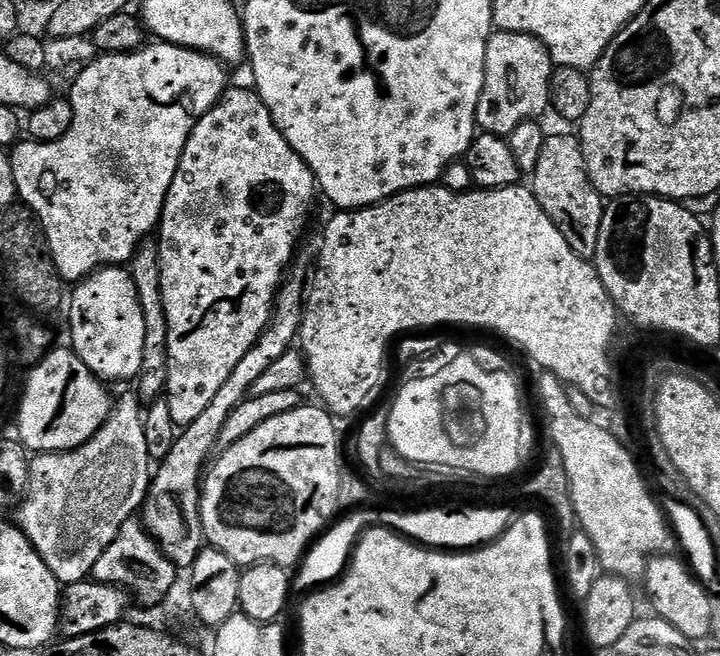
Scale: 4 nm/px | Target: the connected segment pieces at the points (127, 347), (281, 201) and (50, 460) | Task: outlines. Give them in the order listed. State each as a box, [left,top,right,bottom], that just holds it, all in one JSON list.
[[68,266,146,382],[158,87,318,429],[18,395,150,586]]

